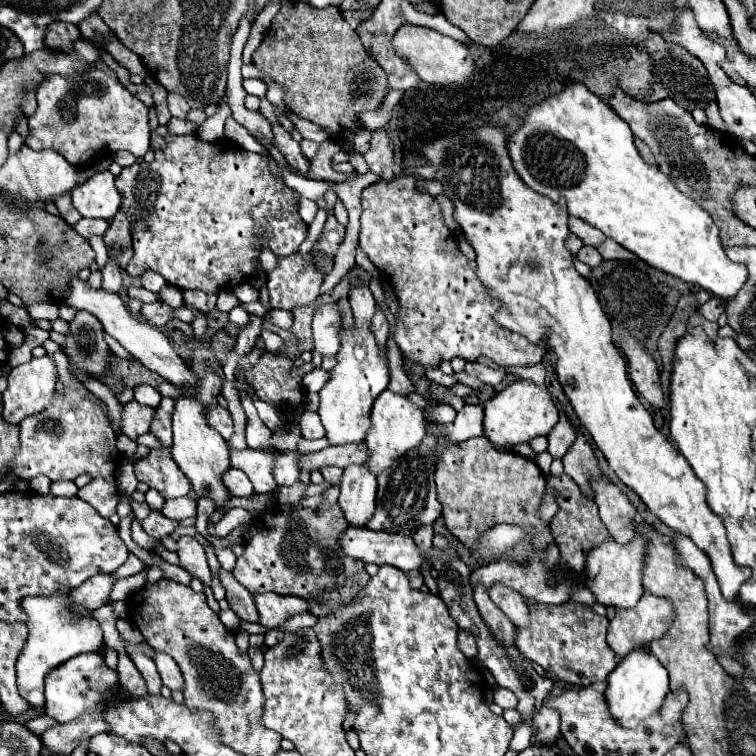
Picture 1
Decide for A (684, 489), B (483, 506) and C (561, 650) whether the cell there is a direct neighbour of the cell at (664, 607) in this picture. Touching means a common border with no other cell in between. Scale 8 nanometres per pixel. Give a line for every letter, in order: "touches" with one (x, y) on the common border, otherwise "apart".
A: apart
B: apart
C: touches (607, 642)

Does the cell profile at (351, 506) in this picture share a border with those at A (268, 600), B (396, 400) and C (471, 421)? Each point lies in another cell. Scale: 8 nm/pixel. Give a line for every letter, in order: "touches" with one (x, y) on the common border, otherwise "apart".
A: apart
B: touches (369, 470)
C: touches (375, 500)

